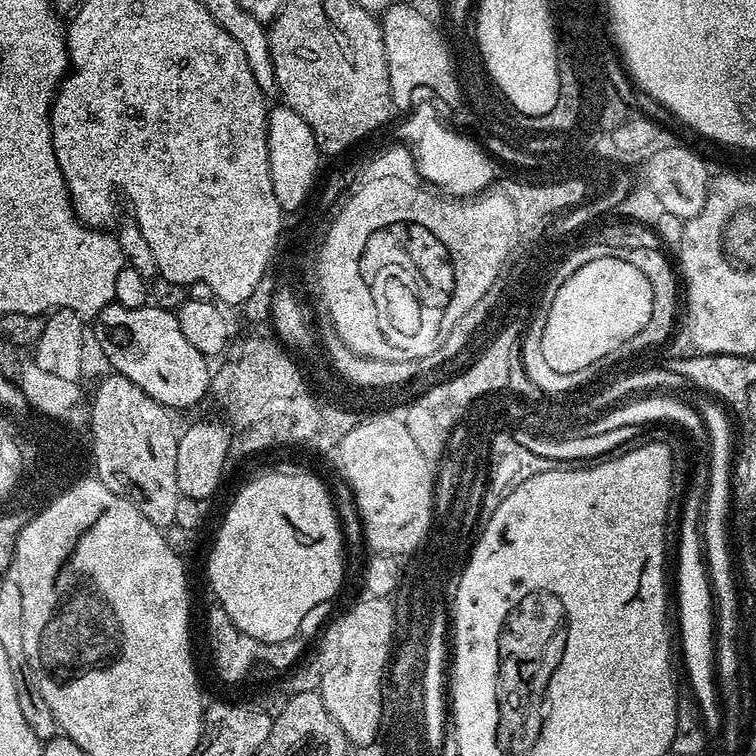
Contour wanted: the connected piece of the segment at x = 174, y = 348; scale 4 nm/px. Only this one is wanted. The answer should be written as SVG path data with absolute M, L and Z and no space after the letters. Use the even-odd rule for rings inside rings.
M118 303L107 304L94 318L96 336L104 356L121 376L130 378L150 398L169 410L192 408L204 395L209 395L209 361L182 334L175 311L145 306L127 308Z

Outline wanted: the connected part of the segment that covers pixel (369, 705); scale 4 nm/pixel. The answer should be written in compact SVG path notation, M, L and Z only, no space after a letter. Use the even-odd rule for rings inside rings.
M388 598L363 599L323 629L324 645L320 648L318 691L326 710L330 710L352 746L370 743L380 728L380 719L384 716L386 673L394 656L392 635L396 632L393 601Z

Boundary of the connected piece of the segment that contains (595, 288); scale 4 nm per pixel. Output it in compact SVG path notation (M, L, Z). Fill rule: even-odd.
M616 257L598 258L594 262L586 262L582 264L580 270L575 270L566 282L562 283L561 288L554 296L554 300L548 308L548 317L545 322L545 329L542 330L542 355L545 359L545 365L552 371L558 371L562 374L570 374L572 371L584 372L588 370L591 364L596 364L599 360L607 358L611 352L616 352L619 348L623 349L630 338L634 338L634 334L638 334L638 330L642 330L642 326L646 326L646 322L650 322L650 310L652 309L652 295L650 294L650 282L646 282L646 277L635 268L630 266L629 261L620 261Z

